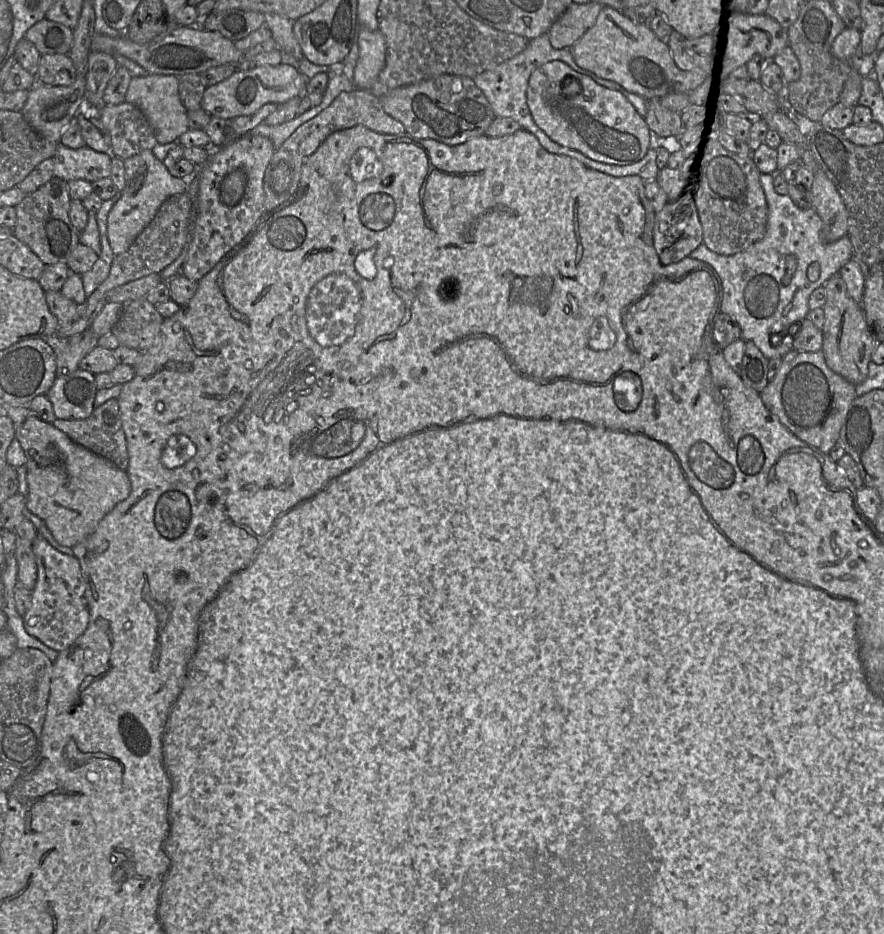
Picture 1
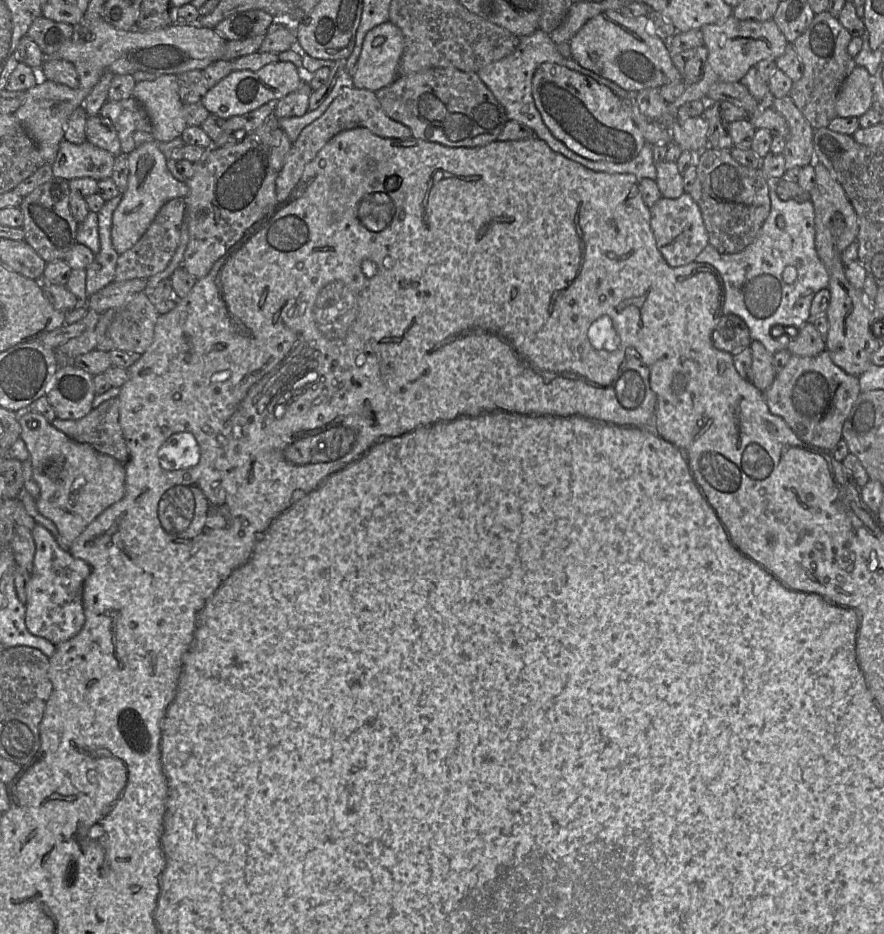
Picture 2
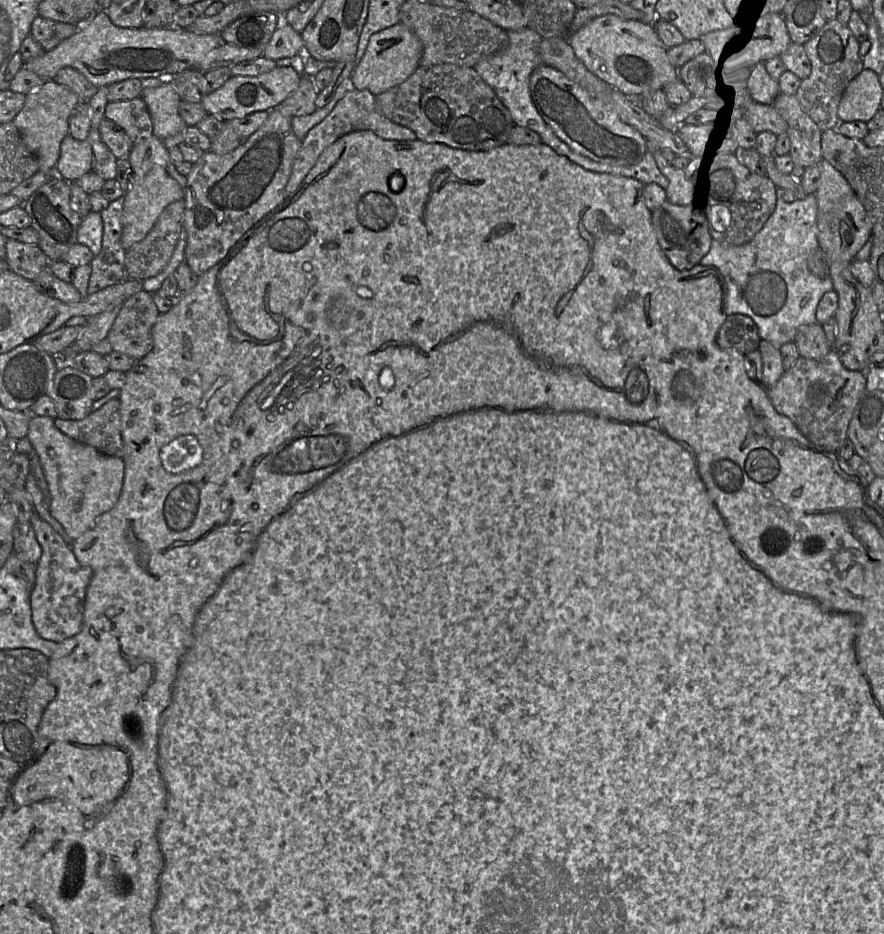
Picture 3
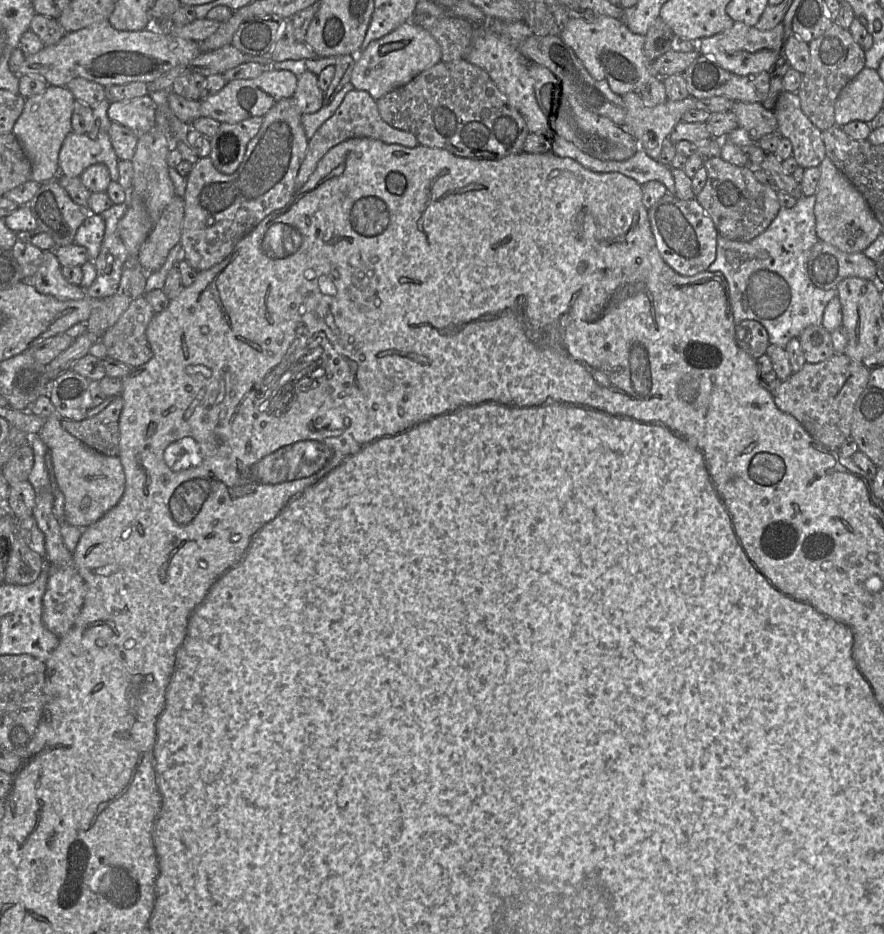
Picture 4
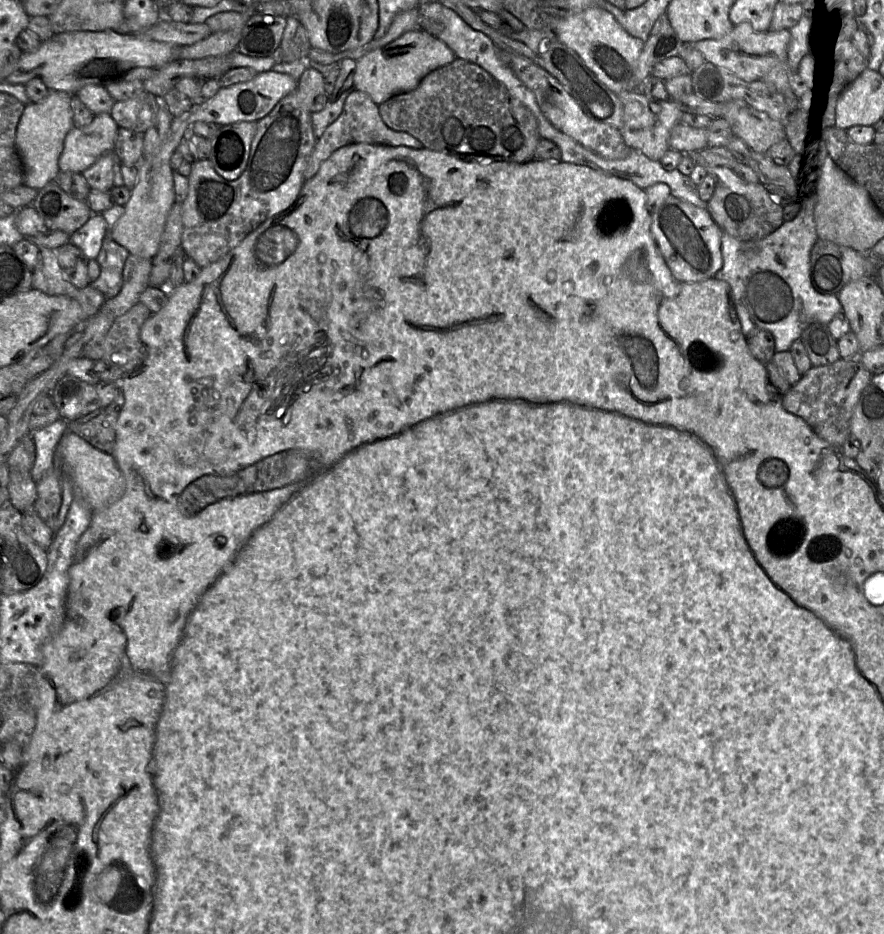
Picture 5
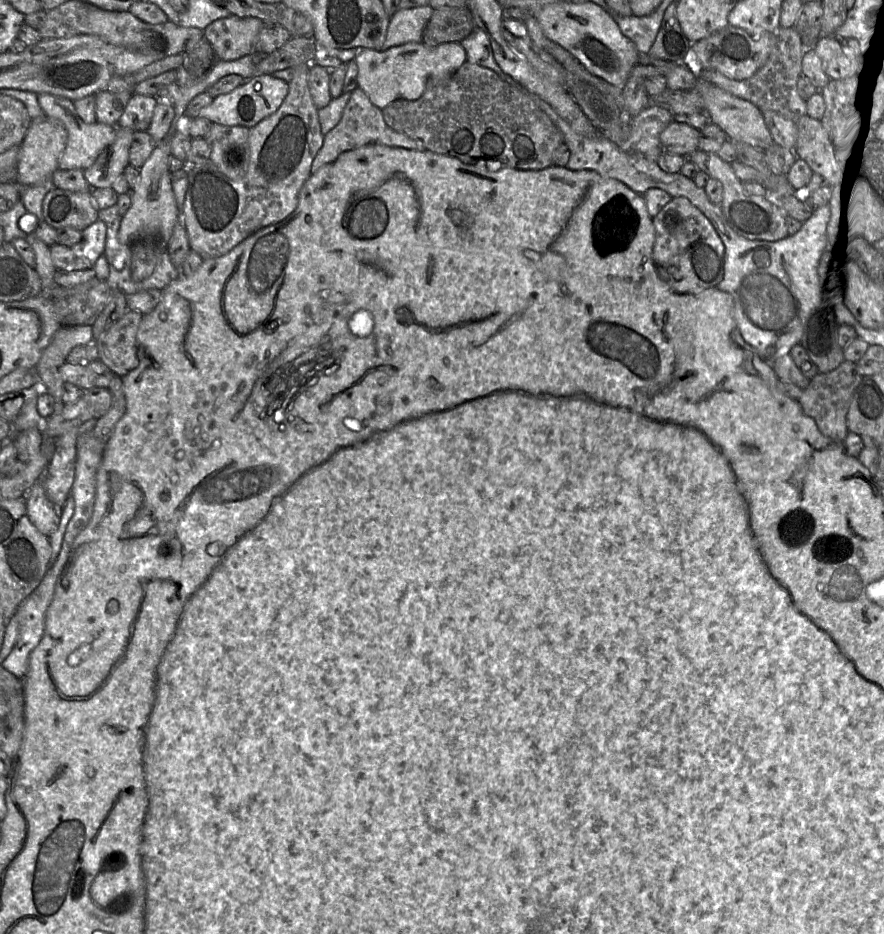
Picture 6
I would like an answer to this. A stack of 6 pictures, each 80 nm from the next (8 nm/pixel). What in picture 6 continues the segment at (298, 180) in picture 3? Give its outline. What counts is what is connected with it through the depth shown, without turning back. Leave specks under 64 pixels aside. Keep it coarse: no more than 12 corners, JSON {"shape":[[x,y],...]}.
{"shape":[[362,89],[325,134],[311,174],[368,144],[426,150],[391,129]]}

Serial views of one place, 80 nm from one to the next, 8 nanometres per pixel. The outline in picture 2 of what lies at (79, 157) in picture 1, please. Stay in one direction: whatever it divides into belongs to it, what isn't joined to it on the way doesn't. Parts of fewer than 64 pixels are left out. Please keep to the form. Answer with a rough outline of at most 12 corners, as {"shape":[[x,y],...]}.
{"shape":[[62,140],[54,178],[111,178],[115,157],[88,141]]}

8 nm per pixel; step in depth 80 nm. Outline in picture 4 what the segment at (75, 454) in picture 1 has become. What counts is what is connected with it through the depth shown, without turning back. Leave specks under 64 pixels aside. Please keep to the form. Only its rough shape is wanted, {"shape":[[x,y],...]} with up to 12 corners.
{"shape":[[55,414],[38,436],[64,495],[64,522],[85,529],[120,500],[125,473]]}

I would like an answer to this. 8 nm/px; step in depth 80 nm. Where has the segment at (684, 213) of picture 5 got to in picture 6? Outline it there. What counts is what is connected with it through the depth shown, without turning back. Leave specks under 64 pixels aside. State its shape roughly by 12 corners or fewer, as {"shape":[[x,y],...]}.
{"shape":[[685,197],[653,217],[653,261],[678,294],[716,287],[725,246]]}

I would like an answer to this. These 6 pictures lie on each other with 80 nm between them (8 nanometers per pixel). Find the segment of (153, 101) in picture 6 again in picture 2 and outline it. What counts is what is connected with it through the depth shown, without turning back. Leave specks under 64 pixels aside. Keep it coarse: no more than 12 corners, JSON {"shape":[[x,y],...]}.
{"shape":[[133,97],[107,101],[124,156],[154,140],[149,116]]}

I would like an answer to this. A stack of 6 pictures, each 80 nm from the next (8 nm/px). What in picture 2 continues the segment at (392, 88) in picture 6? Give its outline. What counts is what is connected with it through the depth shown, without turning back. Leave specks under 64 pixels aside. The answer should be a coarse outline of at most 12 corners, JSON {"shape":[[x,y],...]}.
{"shape":[[370,30],[352,75],[374,92],[398,78],[401,30]]}

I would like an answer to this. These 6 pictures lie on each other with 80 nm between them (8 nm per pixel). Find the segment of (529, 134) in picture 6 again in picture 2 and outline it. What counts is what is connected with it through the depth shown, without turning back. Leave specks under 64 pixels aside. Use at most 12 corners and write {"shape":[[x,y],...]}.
{"shape":[[429,68],[376,95],[412,137],[497,141],[509,121],[477,72]]}

